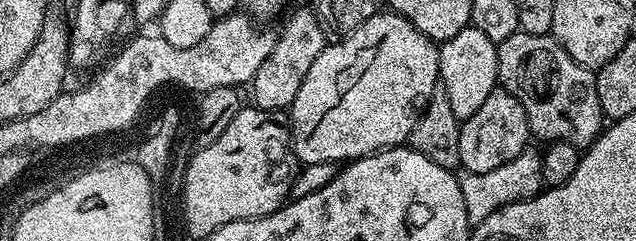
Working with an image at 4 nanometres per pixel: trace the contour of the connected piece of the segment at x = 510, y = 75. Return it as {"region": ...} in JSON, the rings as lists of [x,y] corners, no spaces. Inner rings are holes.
{"region":[[[517,31],[497,44],[496,54],[499,84],[522,103],[533,138],[541,137],[544,143],[565,141],[577,147],[587,147],[600,136],[606,118],[602,103],[598,103],[596,74],[579,65],[555,37]]]}

